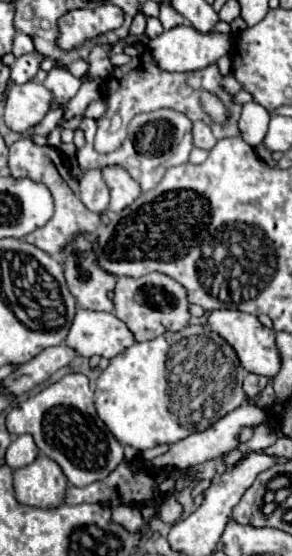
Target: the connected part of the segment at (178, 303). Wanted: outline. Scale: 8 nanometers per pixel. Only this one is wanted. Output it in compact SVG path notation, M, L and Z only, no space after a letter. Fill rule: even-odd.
M148 273L144 277L120 277L114 289L114 307L116 317L122 319L136 341L150 341L166 331L180 331L190 319L186 289L164 273Z

